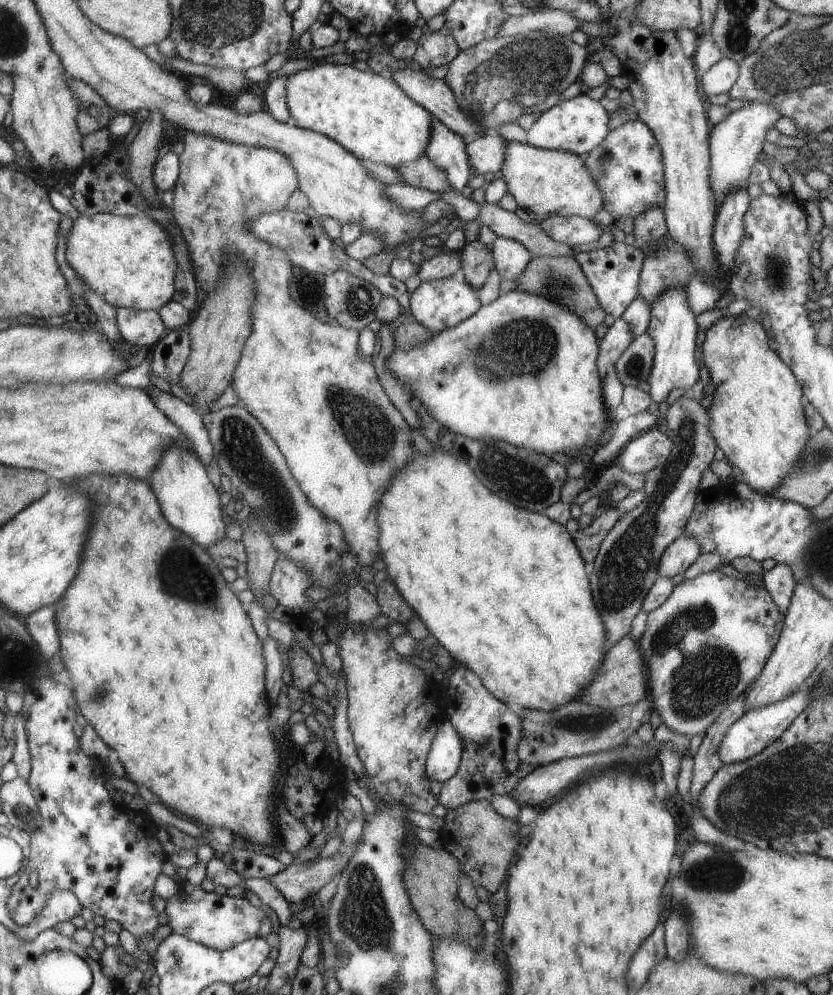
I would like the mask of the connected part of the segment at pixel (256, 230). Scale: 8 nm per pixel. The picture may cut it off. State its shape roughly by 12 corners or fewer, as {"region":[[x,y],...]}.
{"region":[[284,210],[246,228],[287,252],[293,265],[343,270],[410,310],[404,282],[377,275],[333,241],[319,217]]}

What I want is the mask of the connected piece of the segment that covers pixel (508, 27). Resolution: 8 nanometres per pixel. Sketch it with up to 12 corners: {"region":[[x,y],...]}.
{"region":[[563,10],[508,16],[498,37],[549,31],[569,36],[581,20]]}

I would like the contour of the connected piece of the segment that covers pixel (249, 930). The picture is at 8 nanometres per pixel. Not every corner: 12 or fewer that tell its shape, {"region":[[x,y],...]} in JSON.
{"region":[[185,882],[166,899],[174,933],[213,949],[259,937],[274,908]]}

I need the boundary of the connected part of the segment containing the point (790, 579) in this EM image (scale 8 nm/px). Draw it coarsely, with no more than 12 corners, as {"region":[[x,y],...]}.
{"region":[[788,564],[762,575],[763,586],[785,613],[797,583]]}

